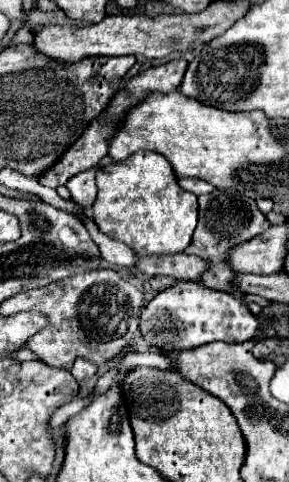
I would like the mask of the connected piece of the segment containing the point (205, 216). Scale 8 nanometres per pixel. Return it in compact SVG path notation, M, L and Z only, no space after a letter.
M215 189L213 193L201 195L199 197L199 223L197 223L197 229L193 233L189 247L185 249L187 255L195 255L207 263L207 269L199 277L201 283L209 289L243 297L243 293L239 291L239 287L233 281L237 277L237 271L233 271L227 257L229 257L231 249L235 249L237 245L241 245L245 241L251 241L253 237L261 235L269 227L271 227L271 223L267 221L267 217L257 209L255 201L245 195L239 195L239 193L233 193L227 189Z

